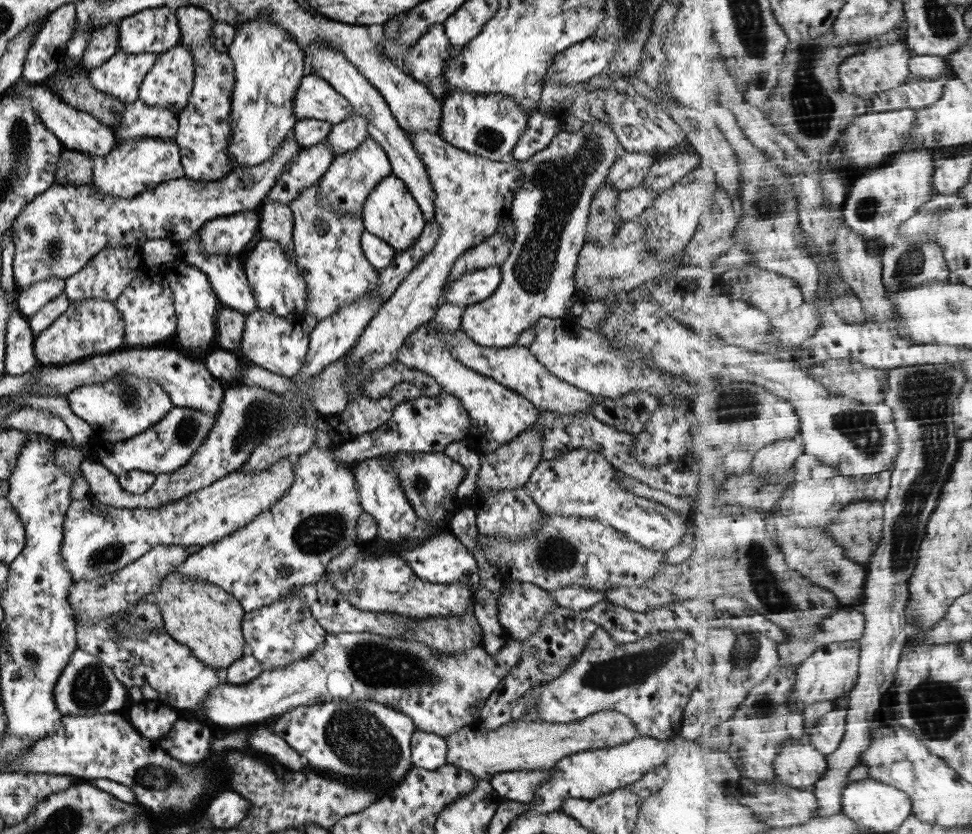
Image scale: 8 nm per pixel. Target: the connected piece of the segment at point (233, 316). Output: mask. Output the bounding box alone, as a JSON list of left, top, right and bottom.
[215,306,245,352]

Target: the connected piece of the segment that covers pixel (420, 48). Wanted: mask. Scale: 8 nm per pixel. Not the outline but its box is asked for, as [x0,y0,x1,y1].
[402,22,450,84]

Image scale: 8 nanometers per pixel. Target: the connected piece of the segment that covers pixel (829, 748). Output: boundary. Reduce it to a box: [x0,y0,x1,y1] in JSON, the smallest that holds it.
[806,708,848,755]

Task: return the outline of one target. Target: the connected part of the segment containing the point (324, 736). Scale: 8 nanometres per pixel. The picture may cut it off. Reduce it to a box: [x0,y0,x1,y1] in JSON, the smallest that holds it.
[269,699,414,792]

